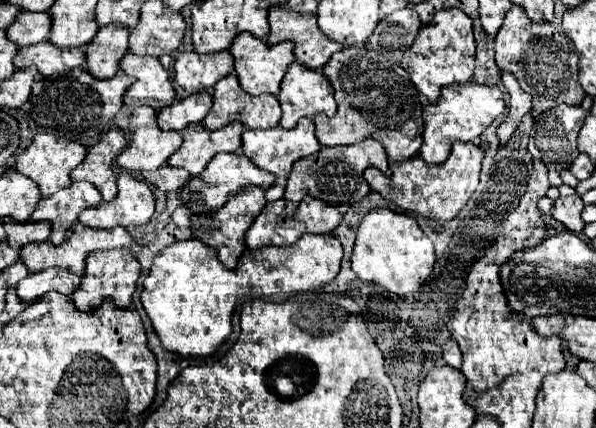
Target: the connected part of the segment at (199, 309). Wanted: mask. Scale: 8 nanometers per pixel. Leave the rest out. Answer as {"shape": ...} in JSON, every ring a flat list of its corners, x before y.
{"shape":[[306,235,300,237,292,247,266,246,254,249,254,255,242,255,238,267,228,271,220,261,212,247,204,245,198,239,176,241,174,245,162,249,154,257,154,265,150,275,144,279,142,305,148,311,148,317,164,345,164,349,186,355,186,357,208,357,212,355,232,333,232,313,236,301,244,295,274,295,274,293,302,293,310,289,324,287,330,283,338,271,342,261,342,245,334,235]]}

